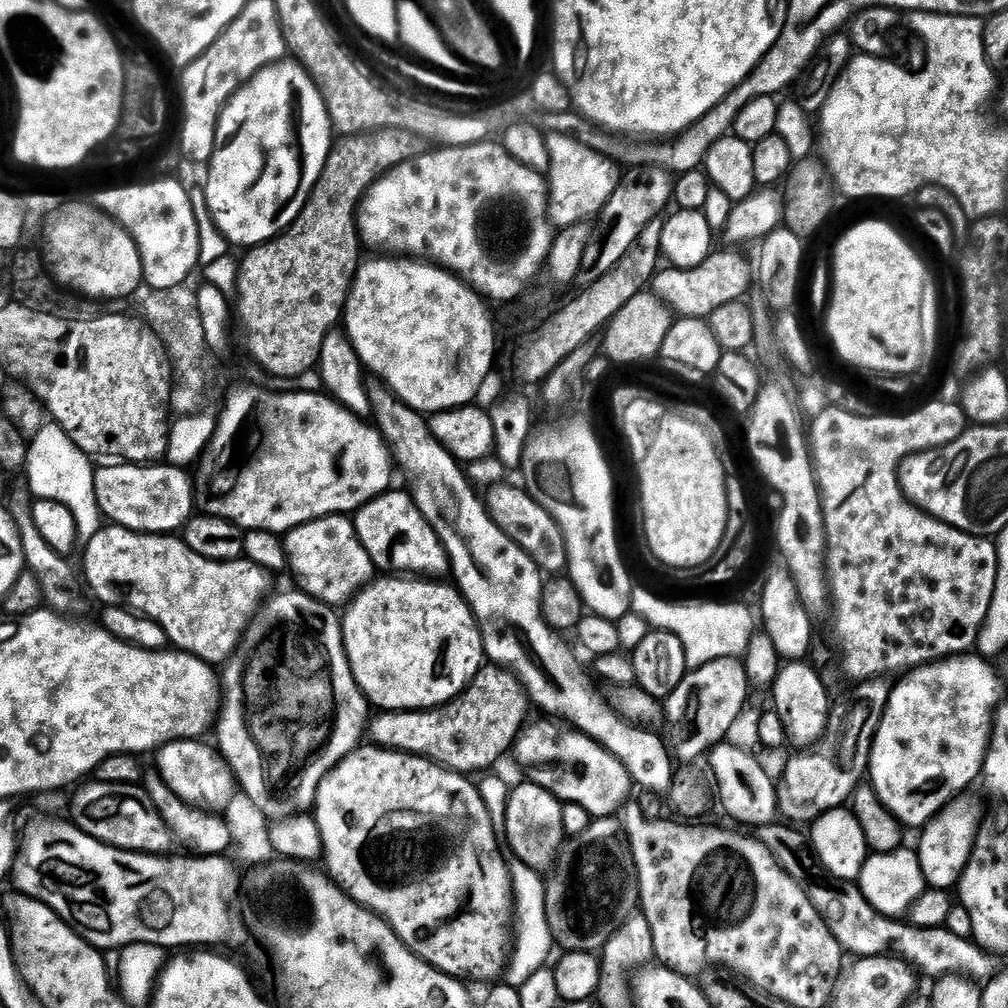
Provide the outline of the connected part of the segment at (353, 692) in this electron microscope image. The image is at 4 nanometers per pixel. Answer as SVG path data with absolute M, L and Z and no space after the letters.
M345 642L340 643L340 652L336 652L336 656L332 656L333 668L336 668L336 683L337 683L337 696L340 696L340 713L339 721L334 726L331 736L327 743L321 748L320 752L316 754L299 773L301 774L298 784L292 794L291 808L295 813L302 814L309 811L316 803L317 790L324 781L326 774L334 769L349 756L350 753L355 752L361 745L362 734L366 732L367 724L370 720L368 711L370 705L368 699L361 688L358 686L354 678L352 667L349 664L348 655L345 653Z

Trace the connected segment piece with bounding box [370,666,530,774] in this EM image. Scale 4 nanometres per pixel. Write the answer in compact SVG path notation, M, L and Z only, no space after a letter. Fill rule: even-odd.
M485 666L479 674L468 683L468 687L451 700L449 704L441 704L439 708L427 710L409 710L406 712L379 713L380 717L373 719L370 724L371 743L387 748L393 752L407 752L409 756L422 756L425 760L433 760L452 772L473 774L472 772L487 773L504 755L513 751L516 737L520 735L529 719L528 708L530 701L524 688L516 681L515 676L506 668Z

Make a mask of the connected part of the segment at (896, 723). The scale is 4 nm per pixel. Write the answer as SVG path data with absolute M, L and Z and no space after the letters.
M965 654L915 669L891 689L891 696L872 743L870 783L878 798L894 813L905 829L923 829L953 803L959 792L981 779L988 741L1002 693L1000 680L989 661L979 654Z

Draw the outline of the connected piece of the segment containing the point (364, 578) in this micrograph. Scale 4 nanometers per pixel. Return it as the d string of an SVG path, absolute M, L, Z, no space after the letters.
M347 515L323 516L292 528L283 537L287 565L296 575L299 587L315 600L329 606L344 606L373 579L370 554L362 546L355 523Z

